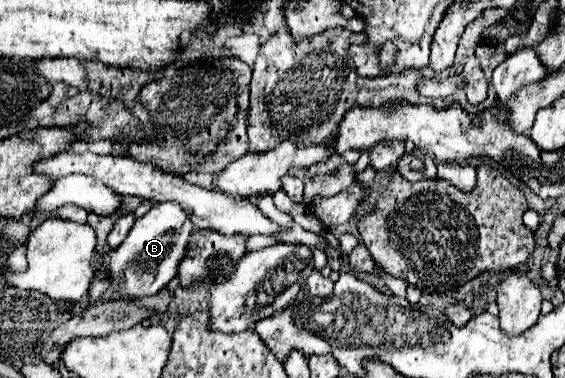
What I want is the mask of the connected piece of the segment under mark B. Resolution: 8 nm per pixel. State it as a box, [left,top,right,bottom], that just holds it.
[102,201,194,299]

